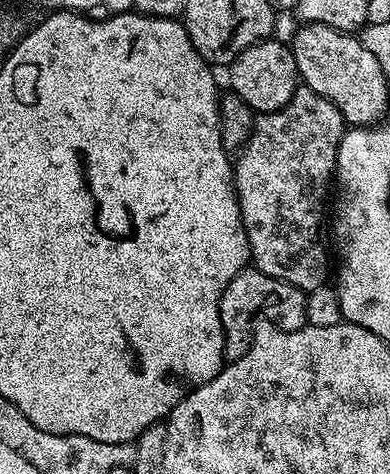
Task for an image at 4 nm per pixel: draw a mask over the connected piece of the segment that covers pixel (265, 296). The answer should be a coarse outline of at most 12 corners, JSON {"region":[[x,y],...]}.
{"region":[[247,267],[222,292],[227,362],[250,349],[254,316],[307,324],[306,293]]}

